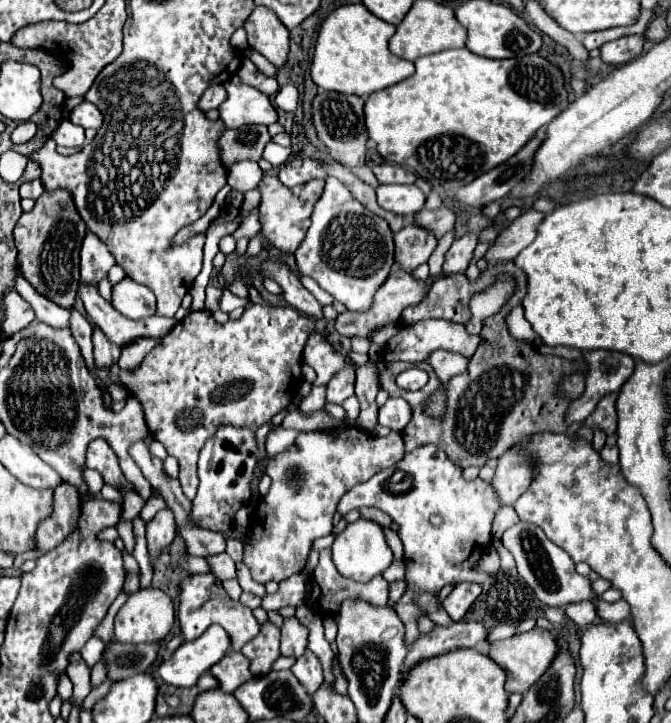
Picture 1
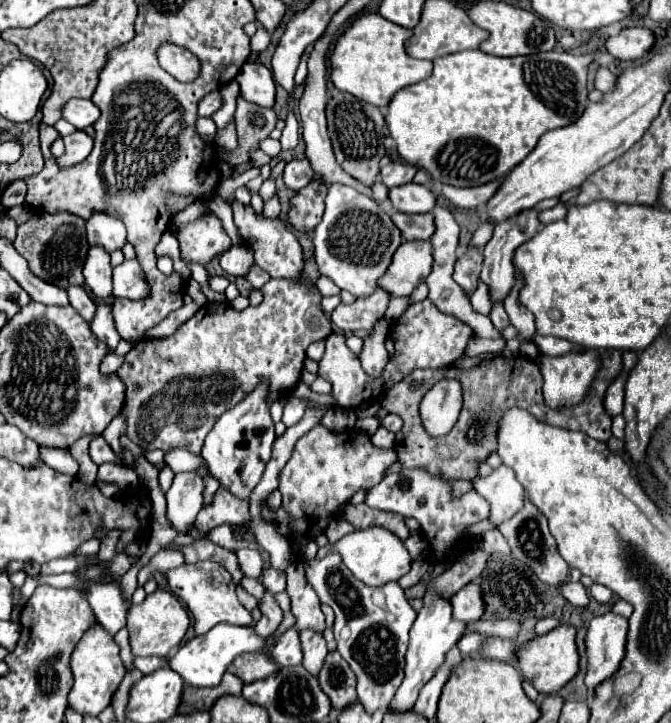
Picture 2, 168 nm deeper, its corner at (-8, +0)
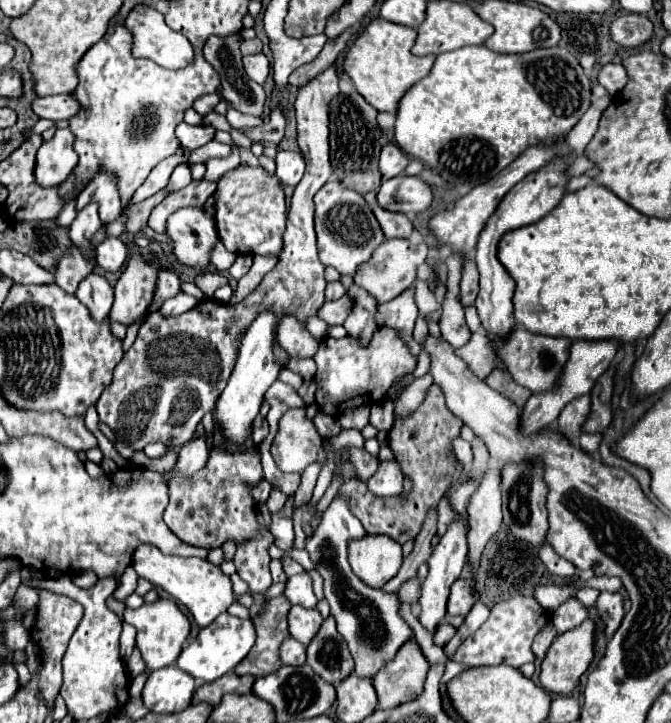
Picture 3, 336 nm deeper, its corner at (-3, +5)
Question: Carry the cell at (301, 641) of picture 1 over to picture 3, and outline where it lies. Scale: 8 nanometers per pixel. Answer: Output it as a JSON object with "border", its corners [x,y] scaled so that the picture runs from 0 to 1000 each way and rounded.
{"border":[[[428,881],[416,895],[416,909],[422,920],[455,920],[455,895],[437,881]]]}

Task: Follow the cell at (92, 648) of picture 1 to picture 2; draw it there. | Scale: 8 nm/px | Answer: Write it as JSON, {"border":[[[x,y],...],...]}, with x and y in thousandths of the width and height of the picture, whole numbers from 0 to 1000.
{"border":[[[98,791],[98,794],[77,794],[77,795],[66,795],[60,794],[52,799],[46,799],[40,797],[40,801],[33,811],[33,830],[30,830],[28,837],[18,844],[16,858],[21,860],[28,859],[30,848],[36,840],[36,835],[42,831],[42,827],[46,826],[51,816],[58,809],[73,808],[75,811],[80,811],[80,813],[110,813],[110,816],[116,816],[128,830],[131,830],[131,835],[137,838],[137,844],[140,844],[140,849],[143,849],[143,855],[149,858],[149,863],[164,874],[164,877],[173,877],[179,869],[185,869],[188,866],[188,852],[191,852],[191,844],[194,844],[194,830],[188,830],[185,827],[185,816],[182,816],[182,811],[179,811],[179,805],[164,805],[164,808],[140,808],[140,805],[125,805],[125,802],[119,802],[116,799],[116,794],[110,794],[110,791]]]}

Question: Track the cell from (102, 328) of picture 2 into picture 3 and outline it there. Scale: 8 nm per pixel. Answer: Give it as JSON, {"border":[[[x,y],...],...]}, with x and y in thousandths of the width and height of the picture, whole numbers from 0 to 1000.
{"border":[[[142,378],[130,380],[118,391],[118,400],[112,408],[133,427],[133,433],[142,444],[148,444],[148,447],[156,444],[156,438],[162,436],[162,427],[168,422],[168,400],[151,380],[142,380]]]}

